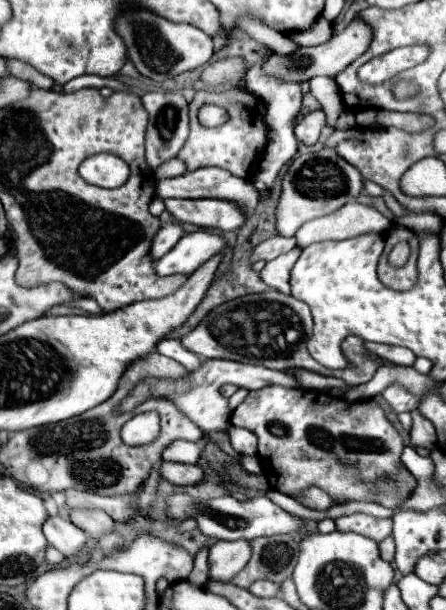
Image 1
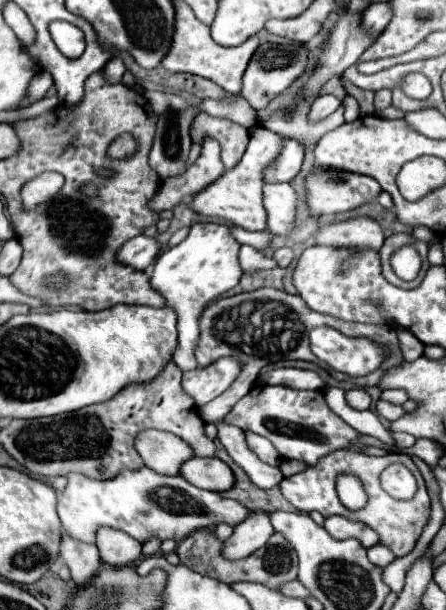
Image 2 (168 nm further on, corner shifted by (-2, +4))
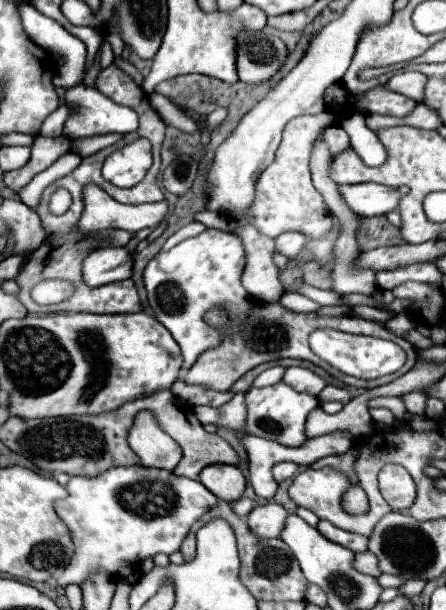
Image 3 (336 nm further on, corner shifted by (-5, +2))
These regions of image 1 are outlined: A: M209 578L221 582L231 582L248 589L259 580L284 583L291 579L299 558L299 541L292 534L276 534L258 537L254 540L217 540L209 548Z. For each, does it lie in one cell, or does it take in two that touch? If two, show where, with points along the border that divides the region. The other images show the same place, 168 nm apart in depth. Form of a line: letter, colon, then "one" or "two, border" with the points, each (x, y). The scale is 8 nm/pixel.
A: two, border (251, 541), (251, 556), (244, 567), (230, 581)

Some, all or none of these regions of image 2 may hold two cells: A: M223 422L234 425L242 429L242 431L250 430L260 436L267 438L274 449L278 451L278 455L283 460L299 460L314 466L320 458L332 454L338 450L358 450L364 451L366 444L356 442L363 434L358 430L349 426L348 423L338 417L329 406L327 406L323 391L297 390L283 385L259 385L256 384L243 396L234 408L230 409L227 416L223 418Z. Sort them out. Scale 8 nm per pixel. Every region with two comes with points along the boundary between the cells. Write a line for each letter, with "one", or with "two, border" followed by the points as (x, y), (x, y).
A: one

